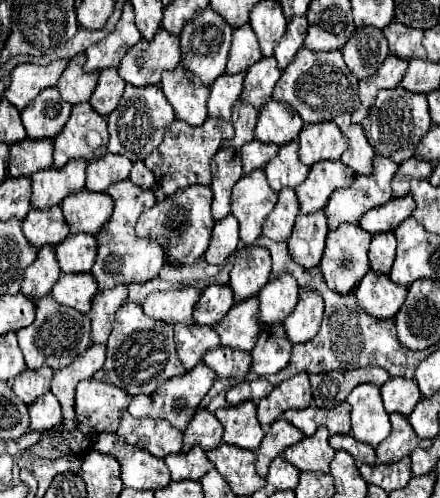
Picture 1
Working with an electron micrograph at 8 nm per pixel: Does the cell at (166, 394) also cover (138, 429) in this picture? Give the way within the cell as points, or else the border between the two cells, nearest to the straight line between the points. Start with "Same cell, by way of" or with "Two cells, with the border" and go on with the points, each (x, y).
Two cells, with the border (128, 411), (137, 419), (167, 420), (167, 423), (170, 423), (174, 428), (183, 433)

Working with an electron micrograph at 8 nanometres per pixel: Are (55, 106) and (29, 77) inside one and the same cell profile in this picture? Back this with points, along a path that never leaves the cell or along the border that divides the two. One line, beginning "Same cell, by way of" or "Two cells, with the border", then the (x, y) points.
Two cells, with the border (21, 113), (42, 90), (57, 87)

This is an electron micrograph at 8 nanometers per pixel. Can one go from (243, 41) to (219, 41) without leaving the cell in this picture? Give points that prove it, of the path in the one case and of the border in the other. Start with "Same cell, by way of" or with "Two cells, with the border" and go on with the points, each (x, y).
Two cells, with the border (225, 73), (225, 69), (229, 60), (229, 51), (233, 40), (233, 29)

